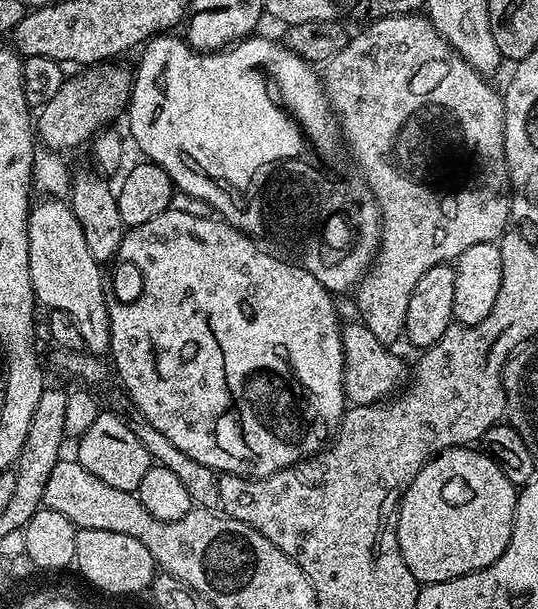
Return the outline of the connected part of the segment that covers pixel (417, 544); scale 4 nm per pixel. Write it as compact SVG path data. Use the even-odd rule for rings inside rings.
M468 446L447 448L437 453L428 464L424 464L417 478L413 478L411 485L403 491L403 501L399 503L397 538L401 546L401 558L405 558L405 566L409 566L413 578L420 585L436 584L493 566L493 562L505 554L505 546L509 546L515 525L516 499L516 485L509 482L501 466L486 451Z

